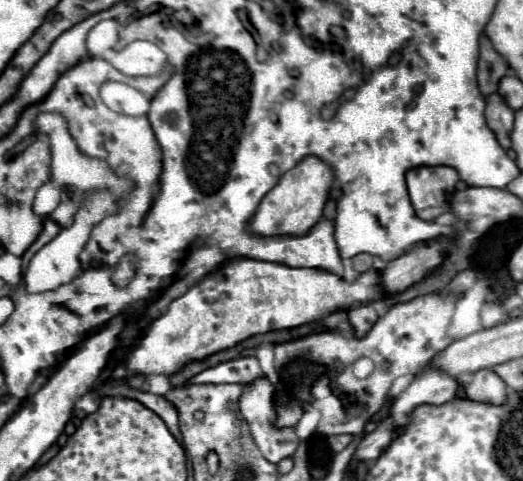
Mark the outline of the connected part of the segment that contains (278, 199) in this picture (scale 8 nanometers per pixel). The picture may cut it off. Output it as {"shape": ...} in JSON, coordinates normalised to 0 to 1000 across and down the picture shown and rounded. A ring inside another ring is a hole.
{"shape":[[[606,324],[579,328],[564,349],[545,358],[533,383],[511,399],[480,453],[480,482],[488,491],[583,491],[614,453],[618,428],[637,378],[637,353]]]}

